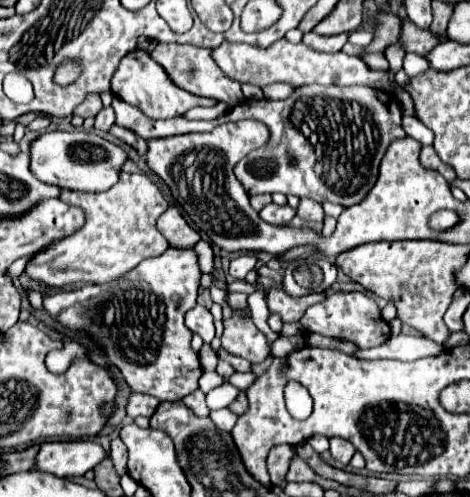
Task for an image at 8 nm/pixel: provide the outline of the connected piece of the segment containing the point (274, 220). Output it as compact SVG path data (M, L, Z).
M269 203L269 205L265 205L261 211L259 211L259 215L261 215L261 219L263 221L267 221L267 223L271 223L271 225L287 225L295 215L297 215L297 211L293 209L293 207L289 207L289 205L275 205L275 203Z

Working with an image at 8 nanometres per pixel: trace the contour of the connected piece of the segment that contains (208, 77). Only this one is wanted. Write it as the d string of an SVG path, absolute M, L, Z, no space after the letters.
M159 43L157 49L151 51L151 59L157 61L165 69L165 73L177 87L181 87L193 95L212 98L230 106L246 100L242 93L241 83L237 83L235 79L229 79L219 69L219 65L211 57L211 49L197 47L191 43L183 43L183 45L181 43Z

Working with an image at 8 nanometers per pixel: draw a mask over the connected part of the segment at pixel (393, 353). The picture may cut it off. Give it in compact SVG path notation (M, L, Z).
M395 335L387 343L373 349L359 349L353 357L357 359L399 359L399 361L417 361L423 357L435 357L443 351L443 345L431 343L425 337L417 335Z

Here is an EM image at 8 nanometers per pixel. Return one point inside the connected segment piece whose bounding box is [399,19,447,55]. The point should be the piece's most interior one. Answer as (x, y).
(421, 41)

